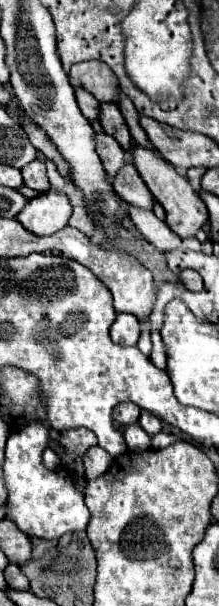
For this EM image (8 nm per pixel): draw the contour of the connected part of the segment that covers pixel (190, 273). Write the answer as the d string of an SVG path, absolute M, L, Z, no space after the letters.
M183 270L183 272L179 274L179 280L181 280L181 282L185 284L185 288L191 290L191 292L203 290L203 280L201 280L201 276L199 276L195 270Z

